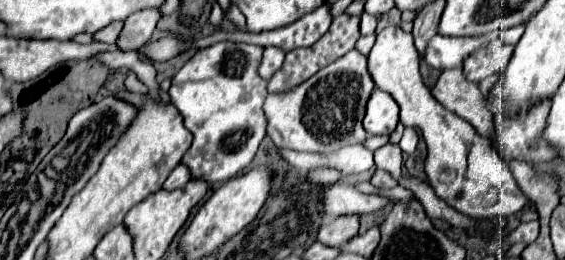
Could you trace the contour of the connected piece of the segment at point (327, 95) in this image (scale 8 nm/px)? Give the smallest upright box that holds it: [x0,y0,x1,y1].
[263,49,371,153]

